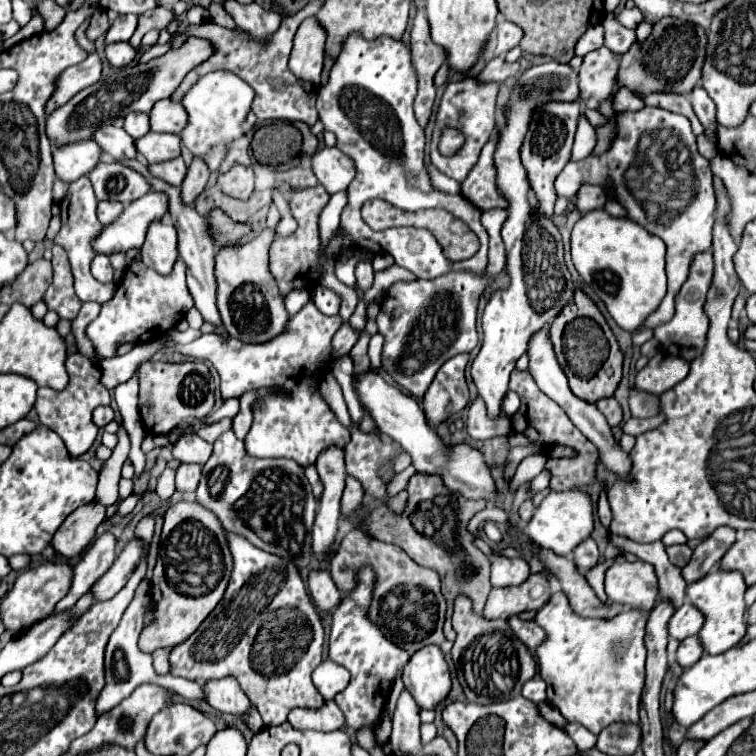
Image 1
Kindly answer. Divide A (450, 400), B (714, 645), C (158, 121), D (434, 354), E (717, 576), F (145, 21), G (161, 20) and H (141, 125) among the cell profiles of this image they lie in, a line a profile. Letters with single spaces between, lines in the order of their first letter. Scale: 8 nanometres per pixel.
A
B E
C
D
F G
H

